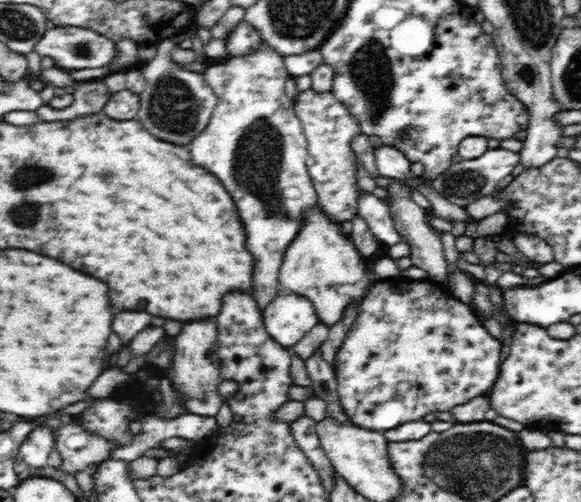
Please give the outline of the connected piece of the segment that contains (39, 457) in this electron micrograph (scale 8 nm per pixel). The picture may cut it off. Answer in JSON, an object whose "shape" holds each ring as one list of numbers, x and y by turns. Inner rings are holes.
{"shape":[[42,425,35,428,18,448,18,458,32,468,42,468,48,462,48,456,55,449,52,426]]}

